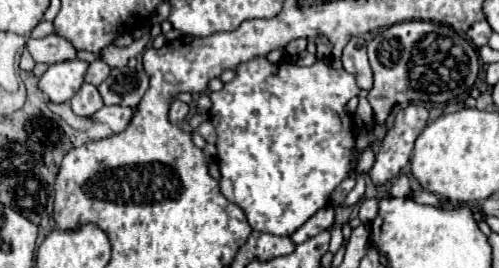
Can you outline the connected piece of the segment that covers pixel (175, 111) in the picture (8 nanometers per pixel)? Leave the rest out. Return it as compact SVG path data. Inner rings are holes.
M176 99L172 103L172 107L170 107L170 121L172 123L180 123L180 121L184 121L188 117L188 113L190 113L190 107L186 103L182 103L182 101Z

